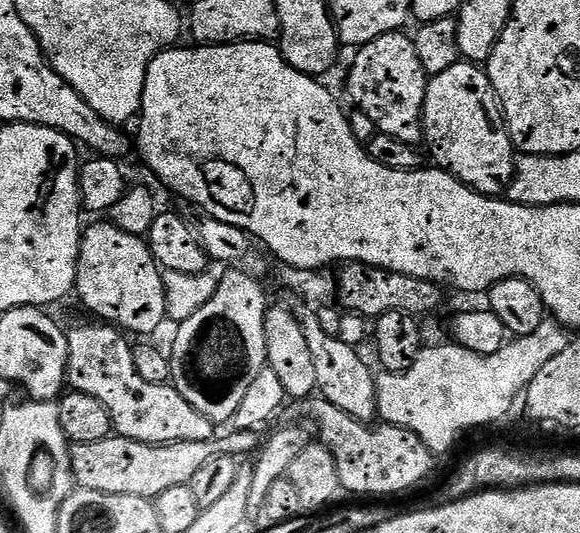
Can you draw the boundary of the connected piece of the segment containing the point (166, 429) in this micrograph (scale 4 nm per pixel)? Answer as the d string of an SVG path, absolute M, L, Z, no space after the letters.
M101 321L92 322L68 332L67 373L69 377L67 383L72 390L95 397L109 410L112 430L120 438L151 445L175 441L207 441L214 438L214 423L207 417L203 417L203 413L199 413L199 409L190 405L172 385L143 381L143 377L139 377L139 372L135 370L133 347L131 343L128 343L130 340L118 328Z

